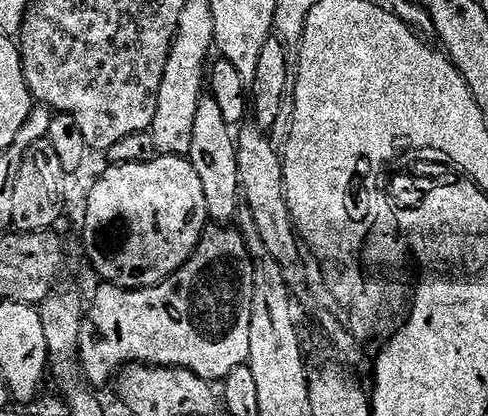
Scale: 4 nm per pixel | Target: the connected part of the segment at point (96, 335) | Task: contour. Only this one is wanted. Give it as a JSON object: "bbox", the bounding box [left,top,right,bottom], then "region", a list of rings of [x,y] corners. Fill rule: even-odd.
{"bbox":[79,228,253,383],"region":[[[211,228],[199,238],[199,246],[195,248],[191,259],[161,283],[144,289],[119,289],[116,285],[106,283],[98,286],[100,289],[96,291],[95,298],[92,301],[90,298],[86,306],[79,340],[81,364],[92,382],[103,381],[116,372],[120,364],[119,353],[127,363],[172,365],[174,369],[193,371],[212,383],[222,382],[229,371],[233,371],[233,367],[250,362],[249,323],[253,303],[251,256],[247,254],[247,244],[238,228]]]}

